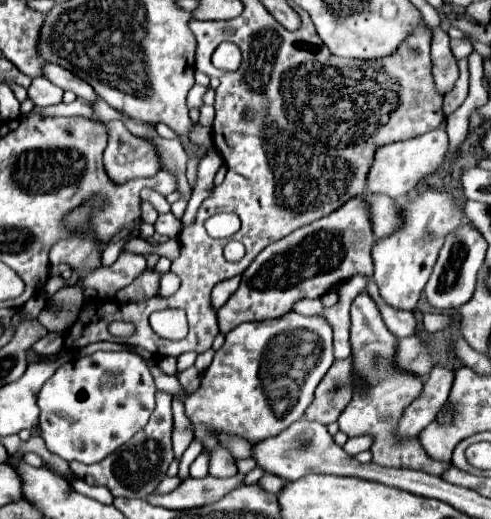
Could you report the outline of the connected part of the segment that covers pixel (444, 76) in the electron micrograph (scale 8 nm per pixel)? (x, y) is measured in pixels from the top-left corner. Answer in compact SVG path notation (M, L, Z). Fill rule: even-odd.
M431 28L431 62L437 94L447 94L459 78L457 60L449 48L449 36L439 28Z

